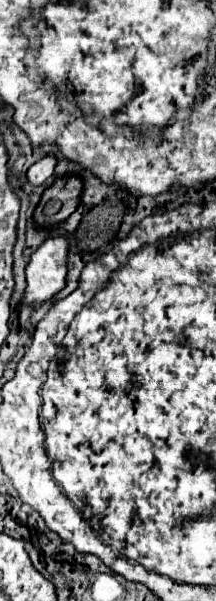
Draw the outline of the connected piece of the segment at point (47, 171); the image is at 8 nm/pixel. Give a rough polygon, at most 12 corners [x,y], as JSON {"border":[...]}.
{"border":[[46,154],[28,168],[28,182],[40,186],[54,176],[56,156]]}

